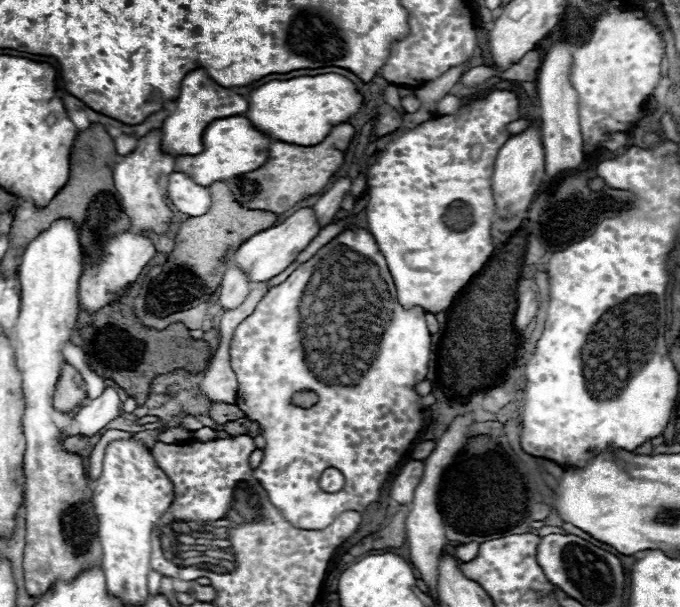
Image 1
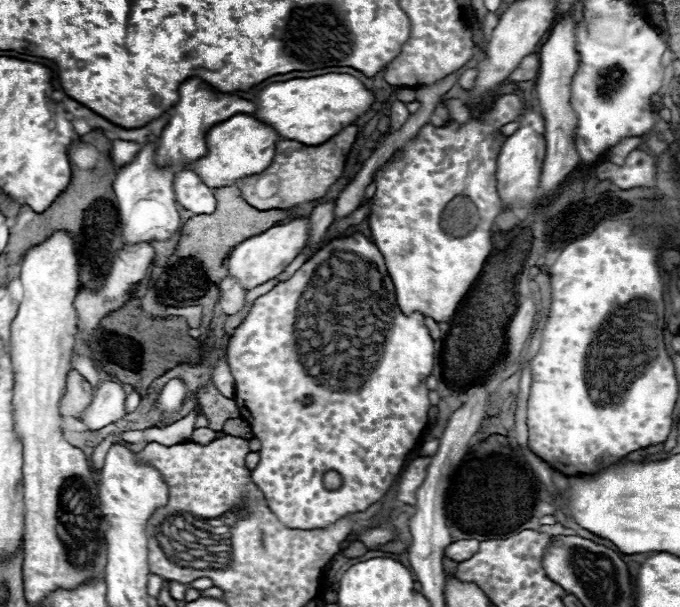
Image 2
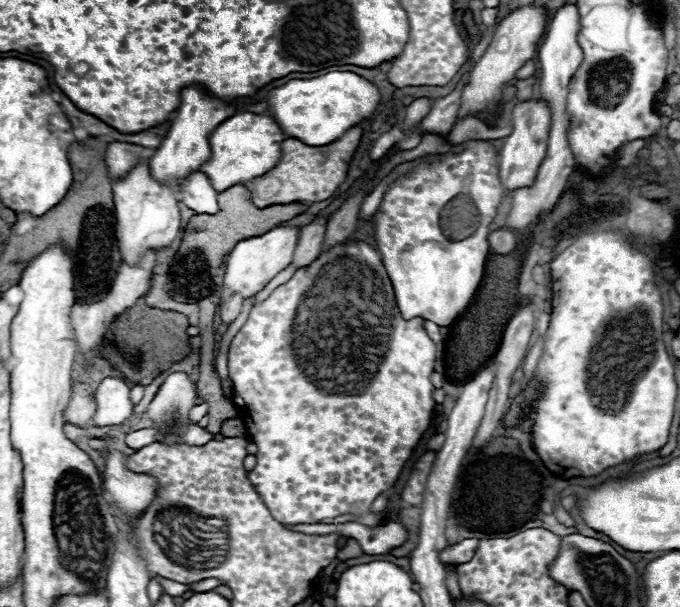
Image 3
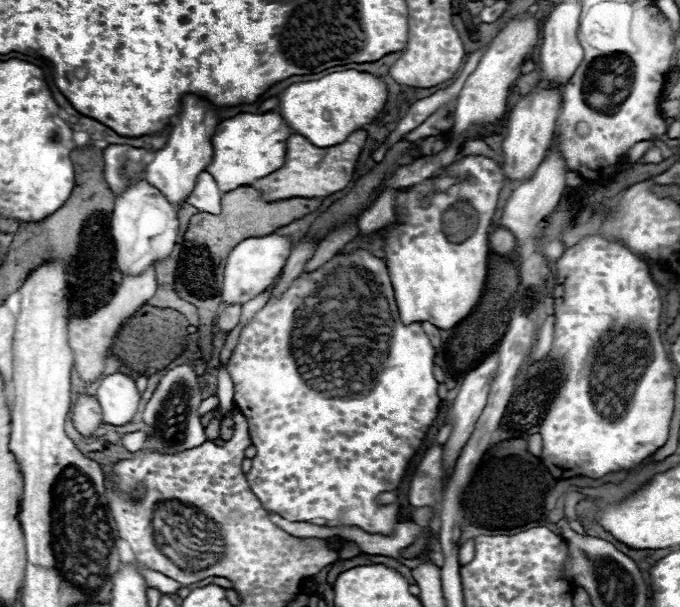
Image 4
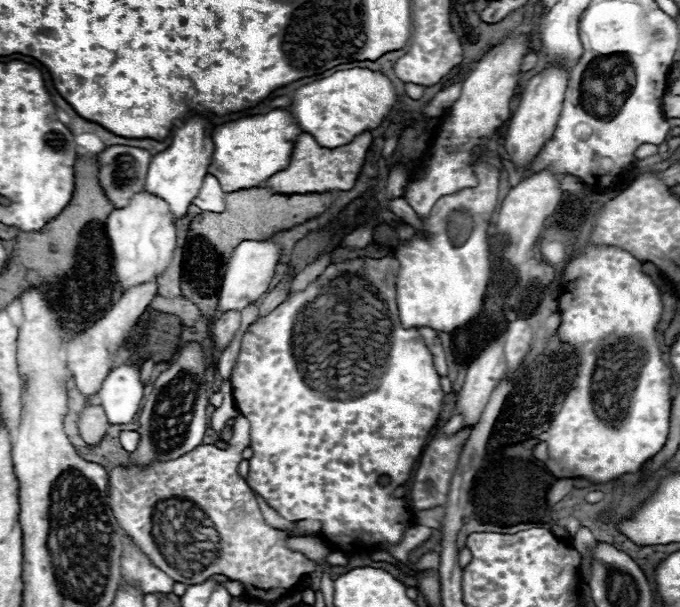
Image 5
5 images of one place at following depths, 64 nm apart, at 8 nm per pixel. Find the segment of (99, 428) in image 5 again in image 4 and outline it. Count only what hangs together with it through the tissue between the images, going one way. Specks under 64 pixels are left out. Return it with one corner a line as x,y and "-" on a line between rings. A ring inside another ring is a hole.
80,394
76,404
72,406
70,414
72,414
72,422
74,422
76,430
82,436
92,434
102,424
100,422
100,406
98,406
96,398
90,394

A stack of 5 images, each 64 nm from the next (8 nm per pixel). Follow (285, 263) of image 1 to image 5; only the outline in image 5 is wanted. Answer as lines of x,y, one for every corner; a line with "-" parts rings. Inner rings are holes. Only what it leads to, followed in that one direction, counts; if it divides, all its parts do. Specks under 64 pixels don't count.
272,238
270,240
244,240
244,242
240,242
228,260
218,308
220,310
242,310
250,302
256,302
258,298
262,298
268,292
268,286
276,274
276,268
280,264
280,256
282,256
282,246
276,244

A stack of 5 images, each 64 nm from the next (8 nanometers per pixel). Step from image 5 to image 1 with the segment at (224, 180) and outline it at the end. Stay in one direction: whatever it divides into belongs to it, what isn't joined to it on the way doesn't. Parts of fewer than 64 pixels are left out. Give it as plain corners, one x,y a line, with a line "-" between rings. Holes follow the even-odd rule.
244,116
216,118
202,134
204,150
196,156
176,156
176,170
188,174
200,186
210,186
212,182
232,178
232,174
246,174
248,170
262,166
264,158
268,158
270,142
272,138
258,132

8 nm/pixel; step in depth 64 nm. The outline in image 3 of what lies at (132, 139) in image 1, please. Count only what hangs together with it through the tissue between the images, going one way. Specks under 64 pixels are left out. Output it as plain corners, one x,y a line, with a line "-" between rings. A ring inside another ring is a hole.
128,142
108,144
106,164
110,168
110,176
116,180
120,178
120,174
128,174
128,170
136,166
136,162
140,162
142,154
144,154
144,148
136,144
128,144

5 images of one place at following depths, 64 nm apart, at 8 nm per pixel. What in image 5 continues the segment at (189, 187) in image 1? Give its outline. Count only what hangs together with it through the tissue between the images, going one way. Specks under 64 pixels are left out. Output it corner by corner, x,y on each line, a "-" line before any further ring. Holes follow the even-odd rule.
206,174
200,186
200,192
192,200
192,204
196,204
200,210
206,210
206,212
224,212
224,196
226,194
222,192
220,182
212,174

